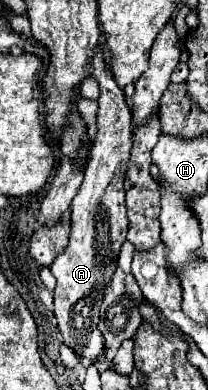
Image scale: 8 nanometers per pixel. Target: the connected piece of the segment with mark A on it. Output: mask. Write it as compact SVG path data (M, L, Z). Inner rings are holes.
M102 45L94 57L94 79L100 83L96 117L98 135L92 145L92 157L84 173L82 187L70 203L70 243L50 267L52 275L56 277L54 317L58 319L62 341L84 363L98 363L104 351L104 339L98 331L98 309L102 303L102 287L110 281L114 267L118 267L118 253L126 241L128 217L124 203L124 171L132 147L132 117L124 99L124 91L114 83L114 79L110 79L110 71L106 71Z

